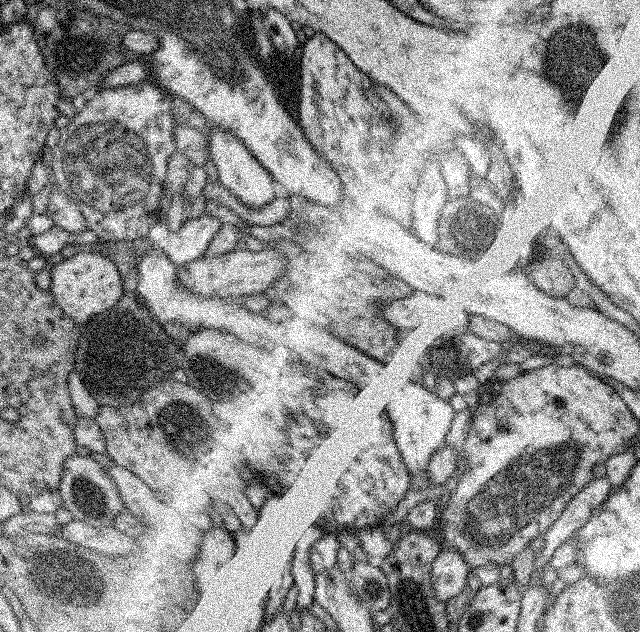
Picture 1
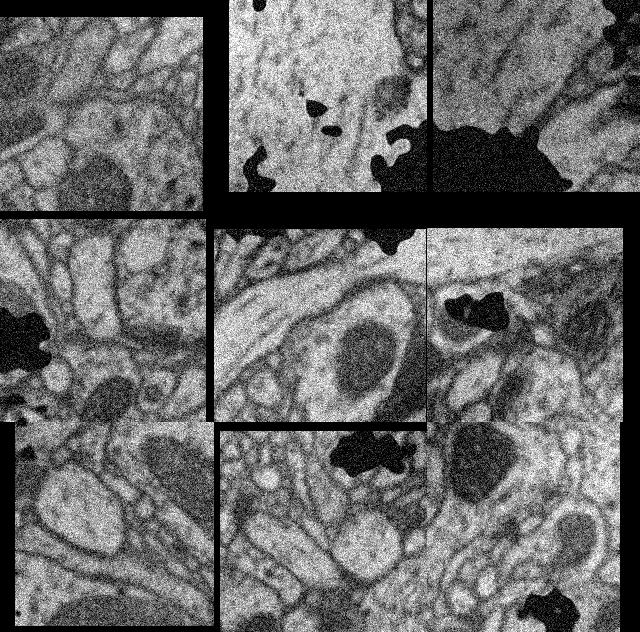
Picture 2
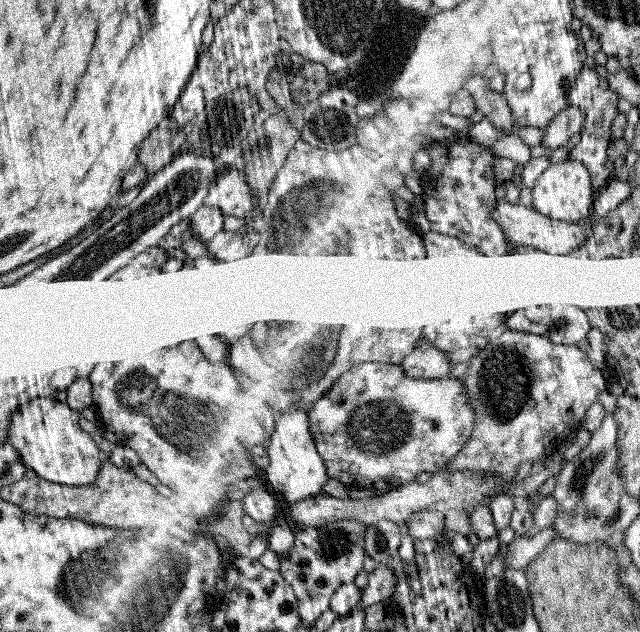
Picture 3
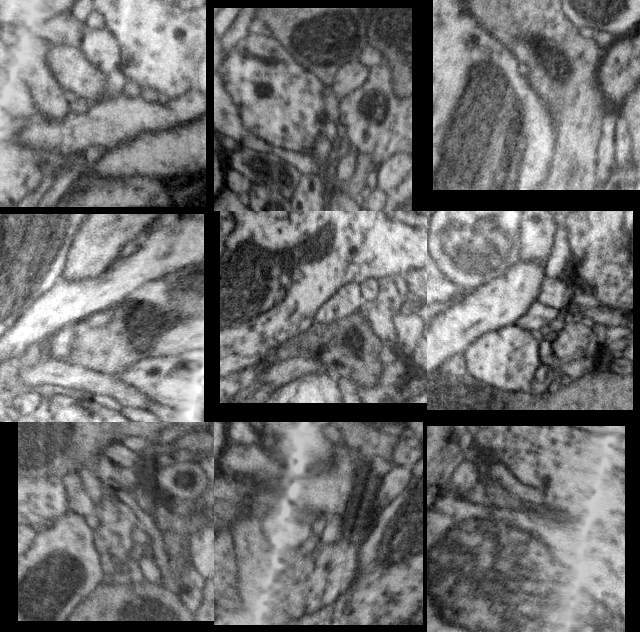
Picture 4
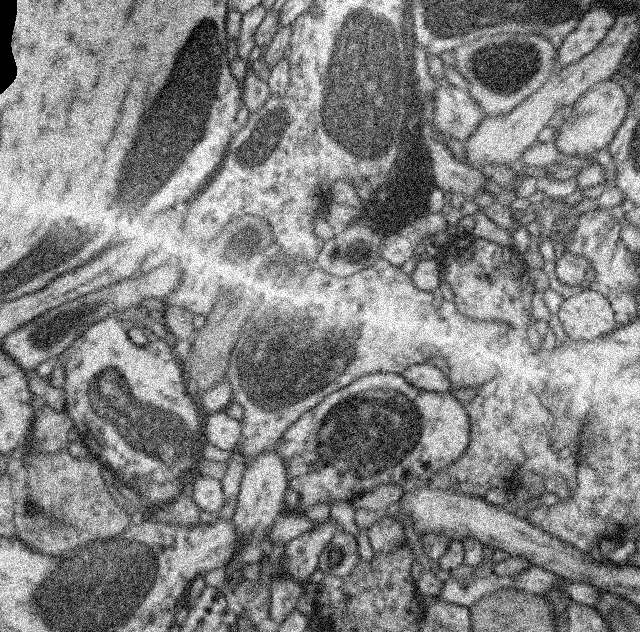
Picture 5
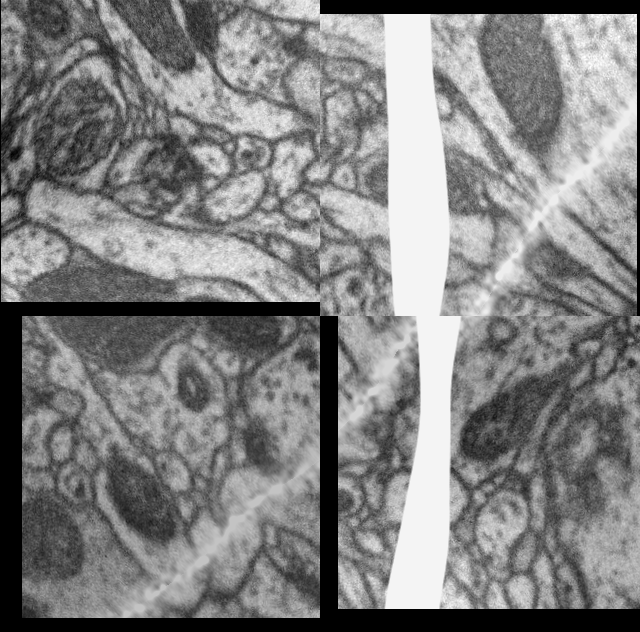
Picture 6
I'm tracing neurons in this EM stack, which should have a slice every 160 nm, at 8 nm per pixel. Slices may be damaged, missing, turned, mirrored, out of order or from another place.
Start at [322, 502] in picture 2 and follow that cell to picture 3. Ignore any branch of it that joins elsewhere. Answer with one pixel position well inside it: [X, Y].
[492, 106]

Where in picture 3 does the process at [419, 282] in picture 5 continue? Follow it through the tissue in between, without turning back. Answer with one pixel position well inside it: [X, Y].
[397, 110]

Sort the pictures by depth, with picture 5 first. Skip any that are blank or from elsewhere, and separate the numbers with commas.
5, 3, 2, 1, 6, 4

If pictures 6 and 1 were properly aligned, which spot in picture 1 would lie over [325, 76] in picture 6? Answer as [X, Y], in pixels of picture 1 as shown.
[402, 126]

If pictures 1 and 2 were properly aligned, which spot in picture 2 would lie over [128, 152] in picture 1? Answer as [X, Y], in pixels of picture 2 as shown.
[548, 421]

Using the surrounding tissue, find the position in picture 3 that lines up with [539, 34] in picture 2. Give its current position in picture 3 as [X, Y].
[114, 134]

